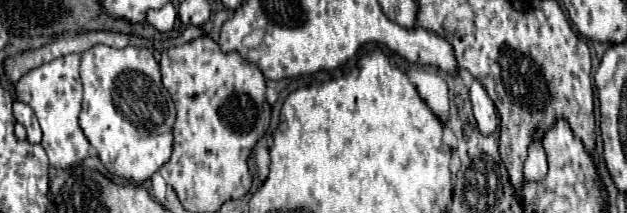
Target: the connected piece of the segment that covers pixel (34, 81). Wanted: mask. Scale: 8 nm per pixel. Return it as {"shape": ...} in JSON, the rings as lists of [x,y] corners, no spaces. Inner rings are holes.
{"shape":[[[64,55],[58,57],[46,65],[40,65],[32,69],[30,73],[22,75],[22,79],[16,83],[16,99],[30,105],[40,121],[42,127],[42,147],[50,159],[50,165],[66,169],[90,155],[90,143],[80,129],[78,115],[80,115],[80,103],[82,103],[82,85],[78,79],[78,63],[80,55]]]}

